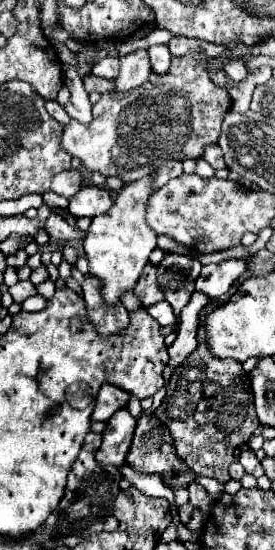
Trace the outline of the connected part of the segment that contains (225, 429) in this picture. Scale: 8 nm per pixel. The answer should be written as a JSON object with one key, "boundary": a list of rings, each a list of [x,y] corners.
{"boundary":[[[199,344],[193,356],[189,356],[189,360],[181,364],[181,368],[173,370],[173,376],[167,386],[167,396],[163,398],[161,406],[155,410],[155,416],[161,420],[161,424],[165,424],[171,430],[177,446],[177,454],[181,456],[181,460],[185,460],[197,476],[215,478],[221,484],[231,480],[229,466],[235,460],[233,450],[245,444],[253,436],[253,432],[259,428],[247,372],[241,368],[241,364],[237,364],[237,360],[217,360],[209,352],[209,348],[205,348],[205,344]]]}

